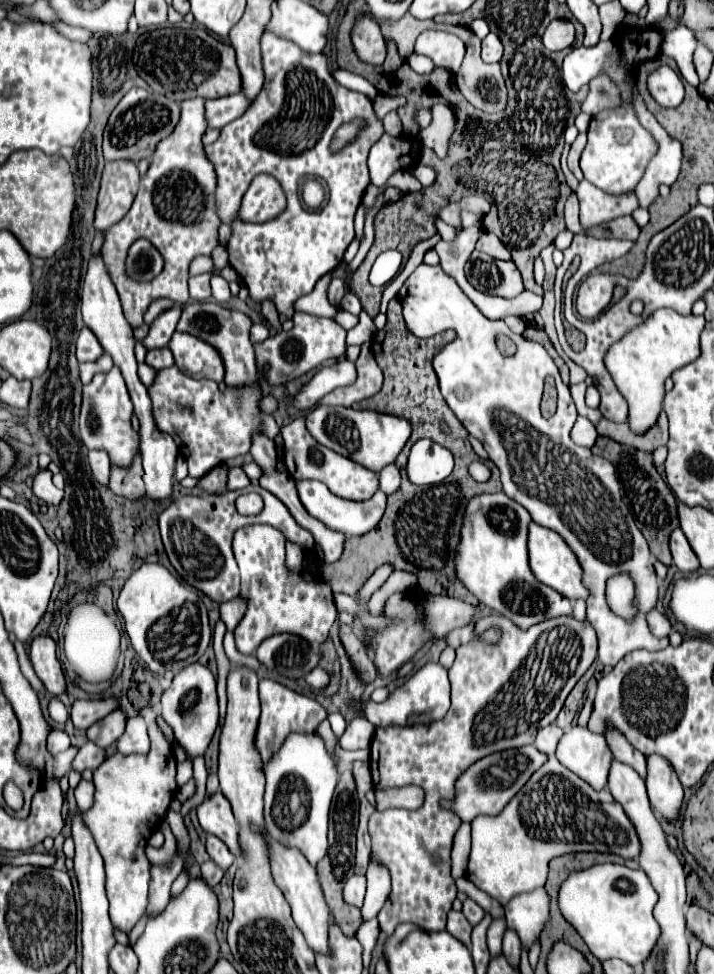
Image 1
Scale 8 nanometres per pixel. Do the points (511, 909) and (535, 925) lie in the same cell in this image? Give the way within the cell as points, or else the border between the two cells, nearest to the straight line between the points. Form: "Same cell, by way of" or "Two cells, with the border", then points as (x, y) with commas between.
Same cell, by way of (523, 915)

